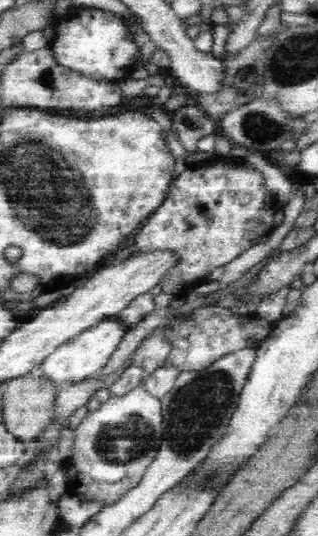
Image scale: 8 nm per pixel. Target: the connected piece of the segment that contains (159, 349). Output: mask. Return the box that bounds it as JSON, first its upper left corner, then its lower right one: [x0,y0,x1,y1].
[132,329,171,379]

